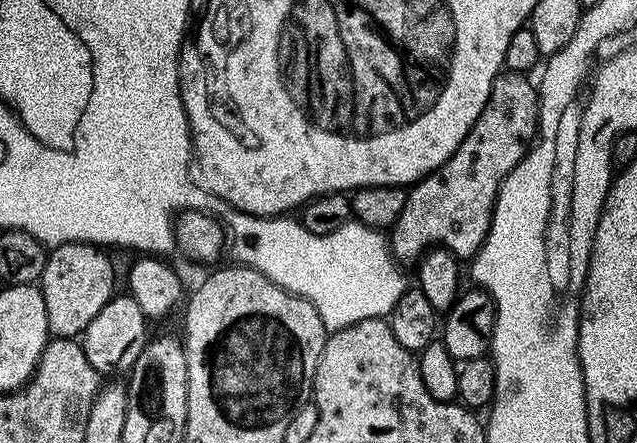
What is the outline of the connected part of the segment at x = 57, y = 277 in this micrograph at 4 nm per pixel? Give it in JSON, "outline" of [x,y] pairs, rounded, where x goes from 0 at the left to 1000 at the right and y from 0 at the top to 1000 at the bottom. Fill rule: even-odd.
{"outline":[[[104,546],[74,576],[64,652],[77,747],[88,763],[122,765],[132,740],[182,661],[181,609],[157,558],[141,546]]]}

